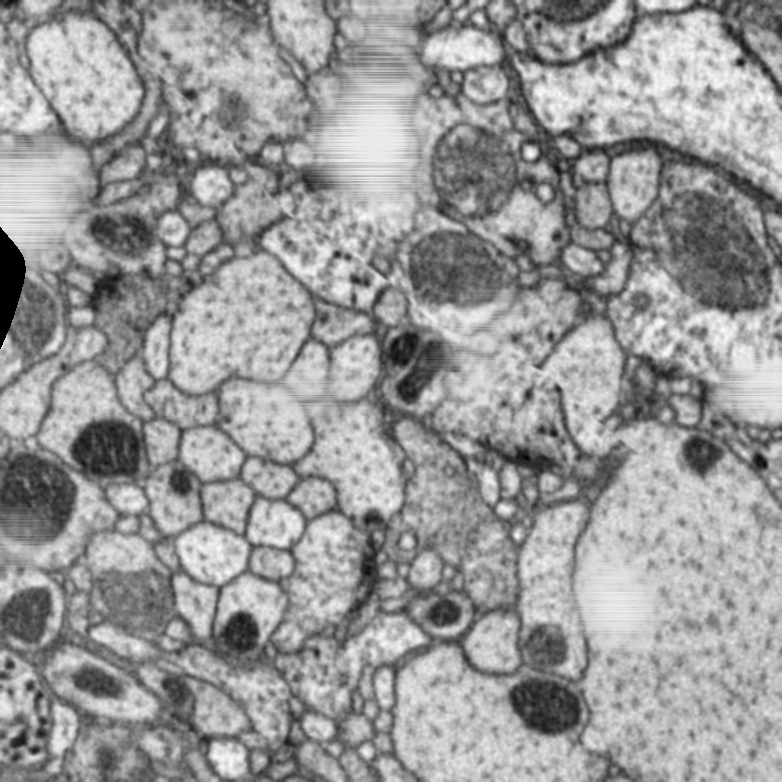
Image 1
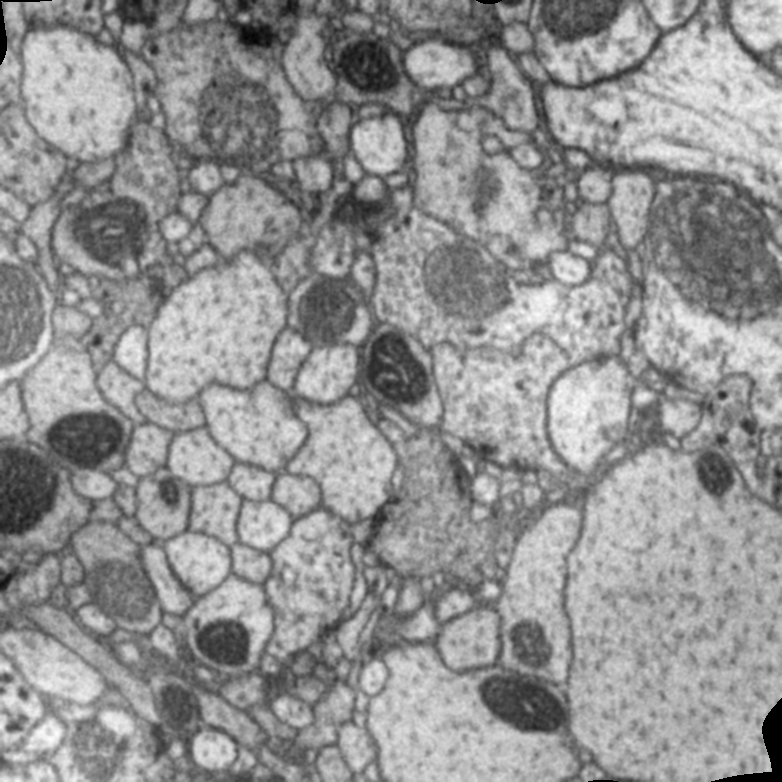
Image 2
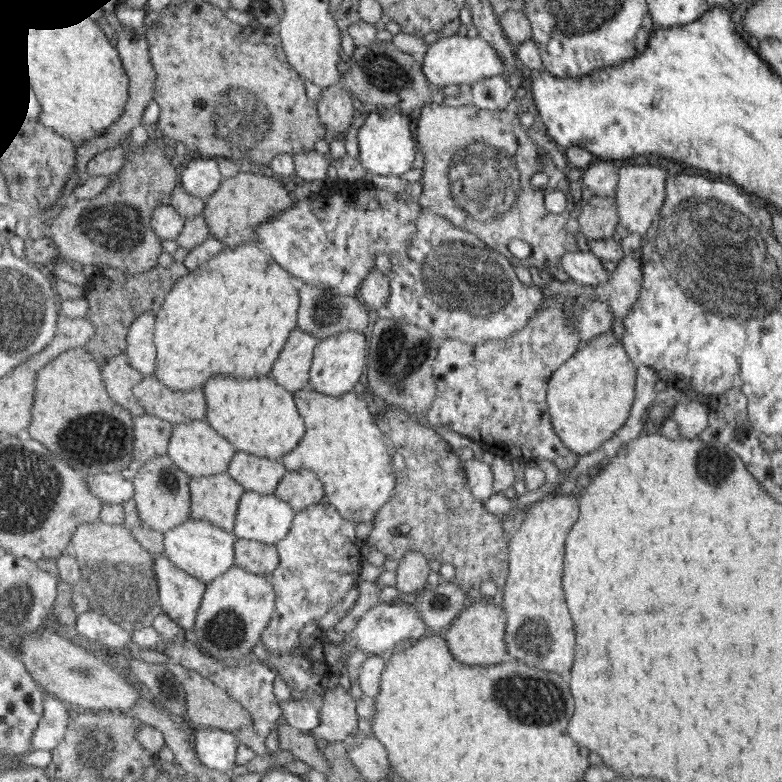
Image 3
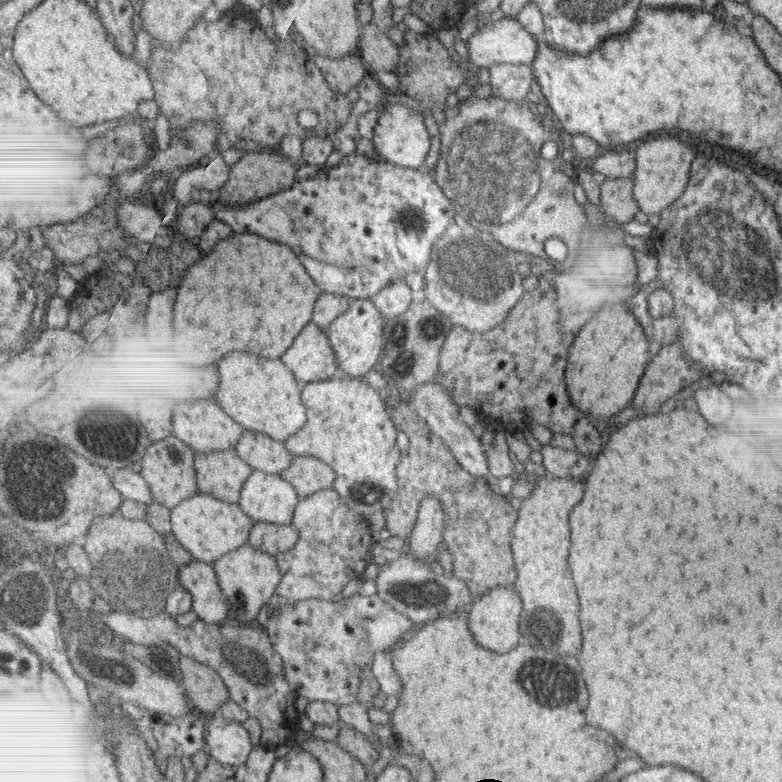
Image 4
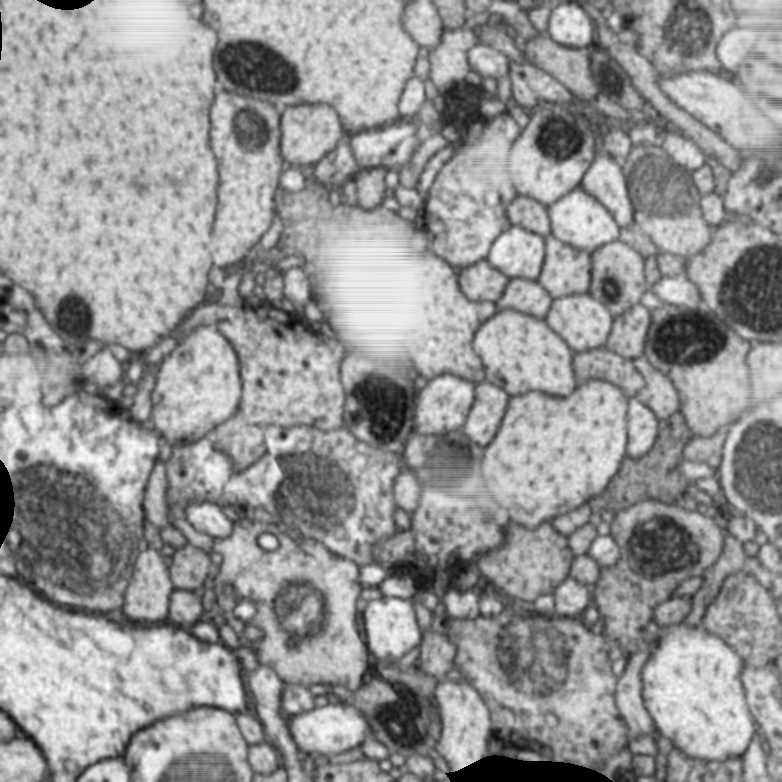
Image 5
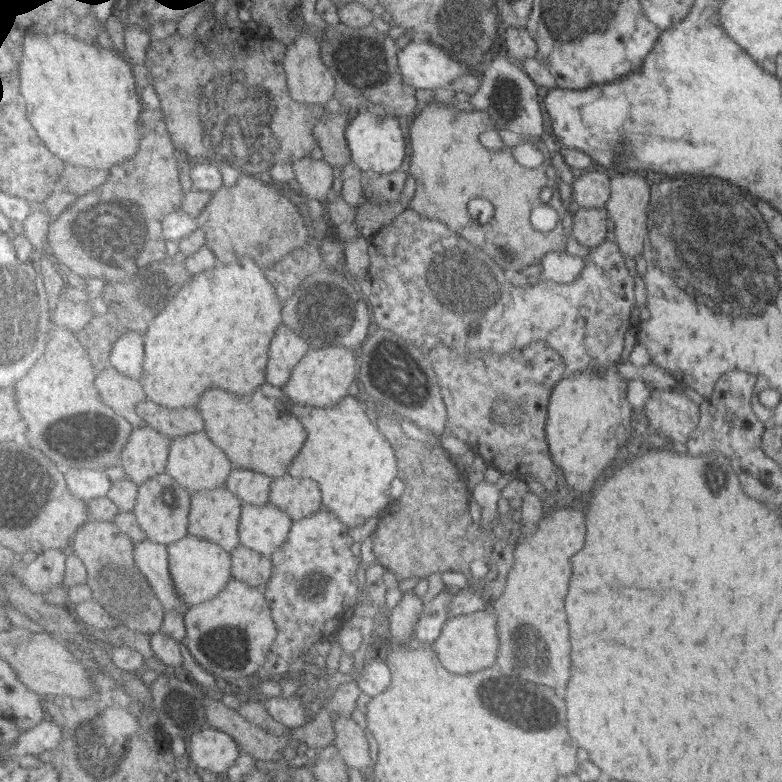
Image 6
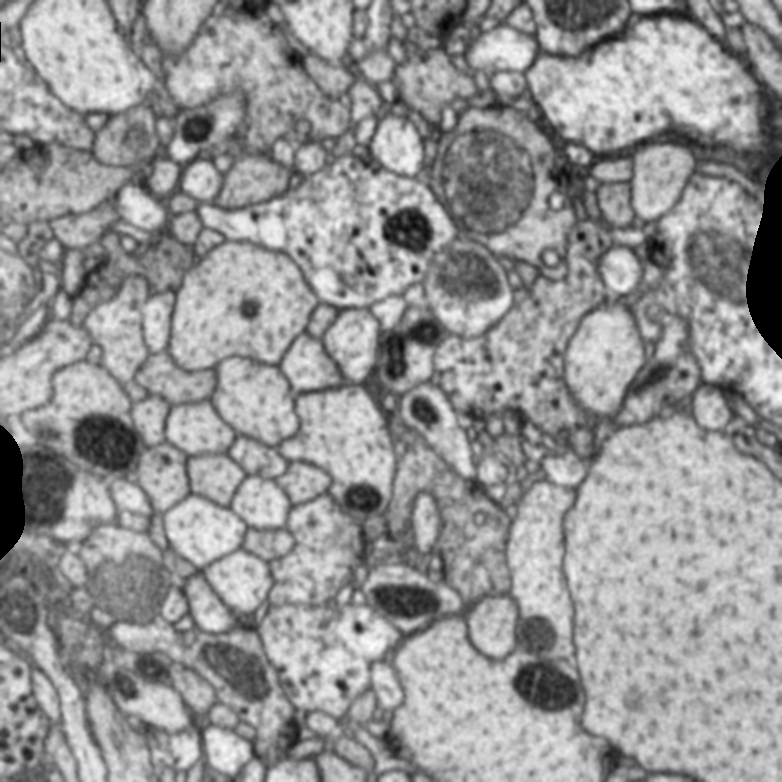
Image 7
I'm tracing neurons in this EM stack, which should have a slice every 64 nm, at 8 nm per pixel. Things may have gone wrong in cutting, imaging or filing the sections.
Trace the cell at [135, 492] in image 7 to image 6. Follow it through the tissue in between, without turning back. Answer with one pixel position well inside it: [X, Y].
[89, 484]

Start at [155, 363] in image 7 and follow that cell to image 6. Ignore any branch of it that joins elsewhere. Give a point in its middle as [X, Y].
[177, 422]

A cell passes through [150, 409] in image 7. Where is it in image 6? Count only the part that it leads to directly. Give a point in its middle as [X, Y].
[147, 455]

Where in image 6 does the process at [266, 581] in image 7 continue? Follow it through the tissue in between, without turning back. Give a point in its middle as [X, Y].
[230, 636]

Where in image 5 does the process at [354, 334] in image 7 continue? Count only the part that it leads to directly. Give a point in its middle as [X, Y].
[440, 406]

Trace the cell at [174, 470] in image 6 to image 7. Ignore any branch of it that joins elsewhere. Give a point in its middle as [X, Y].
[196, 428]

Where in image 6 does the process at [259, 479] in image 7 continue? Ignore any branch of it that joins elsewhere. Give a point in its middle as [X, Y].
[266, 529]

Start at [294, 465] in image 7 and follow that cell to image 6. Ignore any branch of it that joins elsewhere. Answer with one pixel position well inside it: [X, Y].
[301, 497]

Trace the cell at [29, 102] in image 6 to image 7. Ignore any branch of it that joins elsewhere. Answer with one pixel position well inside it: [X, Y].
[70, 35]

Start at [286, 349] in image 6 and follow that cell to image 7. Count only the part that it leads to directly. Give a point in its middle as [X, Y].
[310, 367]

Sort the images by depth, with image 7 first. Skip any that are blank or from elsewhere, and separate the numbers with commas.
7, 4, 1, 3, 5, 2, 6

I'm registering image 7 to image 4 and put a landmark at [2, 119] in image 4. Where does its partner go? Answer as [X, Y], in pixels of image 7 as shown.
[8, 110]

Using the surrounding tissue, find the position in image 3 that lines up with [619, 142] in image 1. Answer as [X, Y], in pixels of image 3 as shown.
[630, 151]

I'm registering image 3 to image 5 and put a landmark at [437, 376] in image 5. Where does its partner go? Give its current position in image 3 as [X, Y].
[341, 397]

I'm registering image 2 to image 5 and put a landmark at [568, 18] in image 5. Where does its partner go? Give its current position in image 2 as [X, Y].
[216, 757]

